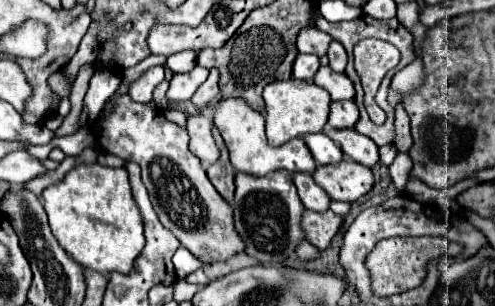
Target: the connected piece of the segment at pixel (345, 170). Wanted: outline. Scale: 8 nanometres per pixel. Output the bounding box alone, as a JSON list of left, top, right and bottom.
[314,159,372,201]

